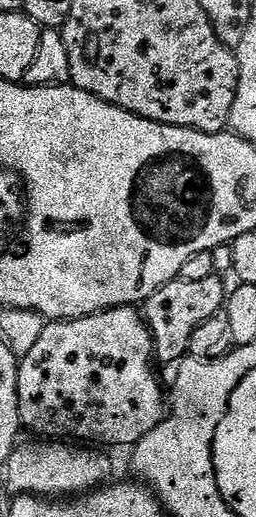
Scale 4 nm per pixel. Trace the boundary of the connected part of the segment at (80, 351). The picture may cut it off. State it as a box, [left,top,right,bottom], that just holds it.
[18,305,168,447]

